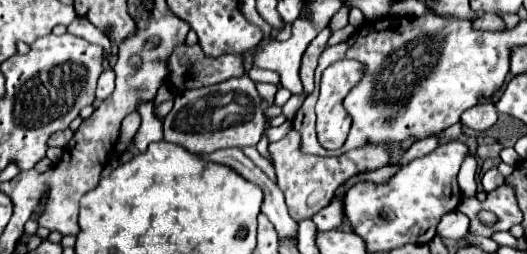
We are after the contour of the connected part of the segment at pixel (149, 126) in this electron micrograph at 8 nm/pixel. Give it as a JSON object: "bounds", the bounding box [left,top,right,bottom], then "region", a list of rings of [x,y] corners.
{"bounds":[134,102,162,152],"region":[[[140,102],[138,112],[142,116],[142,126],[134,136],[134,146],[138,152],[144,152],[150,142],[162,140],[162,122],[154,116],[154,102]]]}

